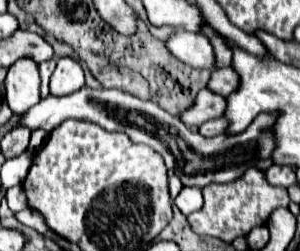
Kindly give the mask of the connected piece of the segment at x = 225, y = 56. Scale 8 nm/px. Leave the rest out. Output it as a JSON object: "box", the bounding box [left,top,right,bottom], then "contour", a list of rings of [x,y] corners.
{"box":[209,33,231,69],"contour":[[[209,33],[209,41],[211,43],[217,43],[213,45],[213,51],[215,51],[215,69],[219,67],[229,67],[231,65],[231,51],[225,47],[225,39],[217,37],[217,33]]]}

